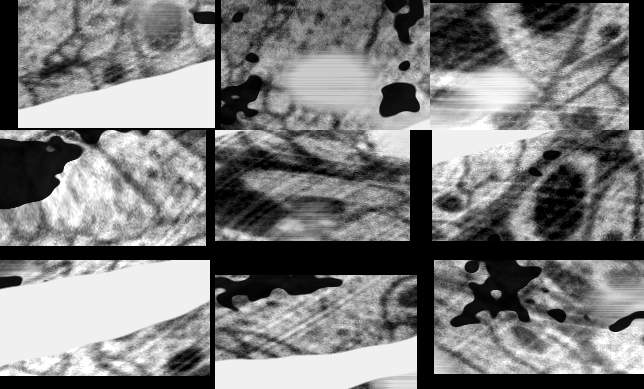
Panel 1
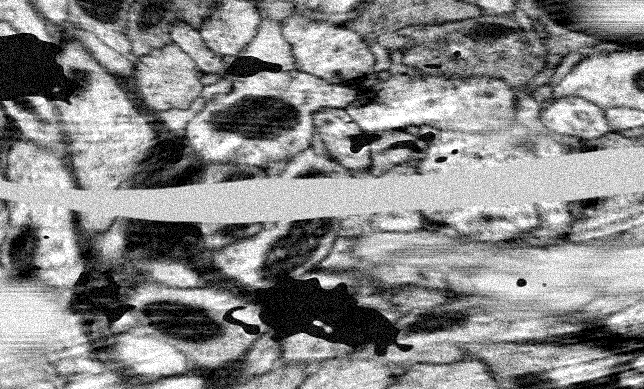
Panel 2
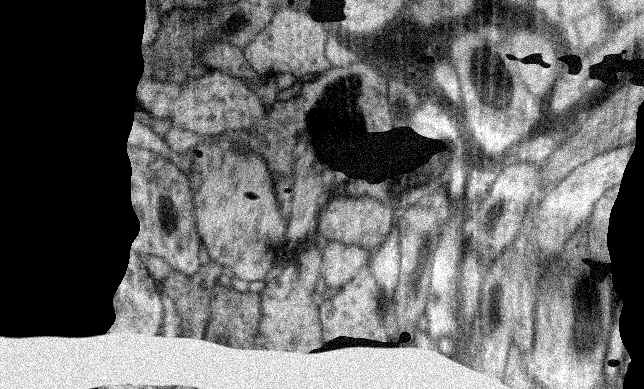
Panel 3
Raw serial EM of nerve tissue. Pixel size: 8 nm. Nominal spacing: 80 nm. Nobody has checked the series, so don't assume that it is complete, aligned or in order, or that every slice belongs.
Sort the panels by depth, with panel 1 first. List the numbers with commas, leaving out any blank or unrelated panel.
1, 3, 2

